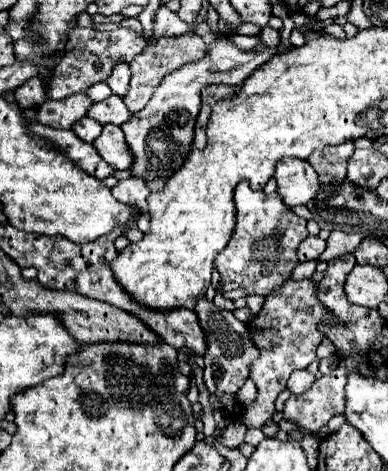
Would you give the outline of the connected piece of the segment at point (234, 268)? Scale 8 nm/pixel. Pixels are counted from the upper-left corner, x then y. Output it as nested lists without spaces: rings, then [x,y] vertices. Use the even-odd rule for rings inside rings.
[[[240,182],[234,192],[234,204],[236,204],[236,228],[232,234],[230,244],[216,256],[214,266],[220,272],[220,288],[224,290],[246,290],[248,296],[268,296],[276,292],[284,282],[292,276],[292,270],[298,264],[298,244],[308,236],[306,220],[296,216],[282,200],[280,194],[264,194],[256,192],[248,186],[248,182]]]

